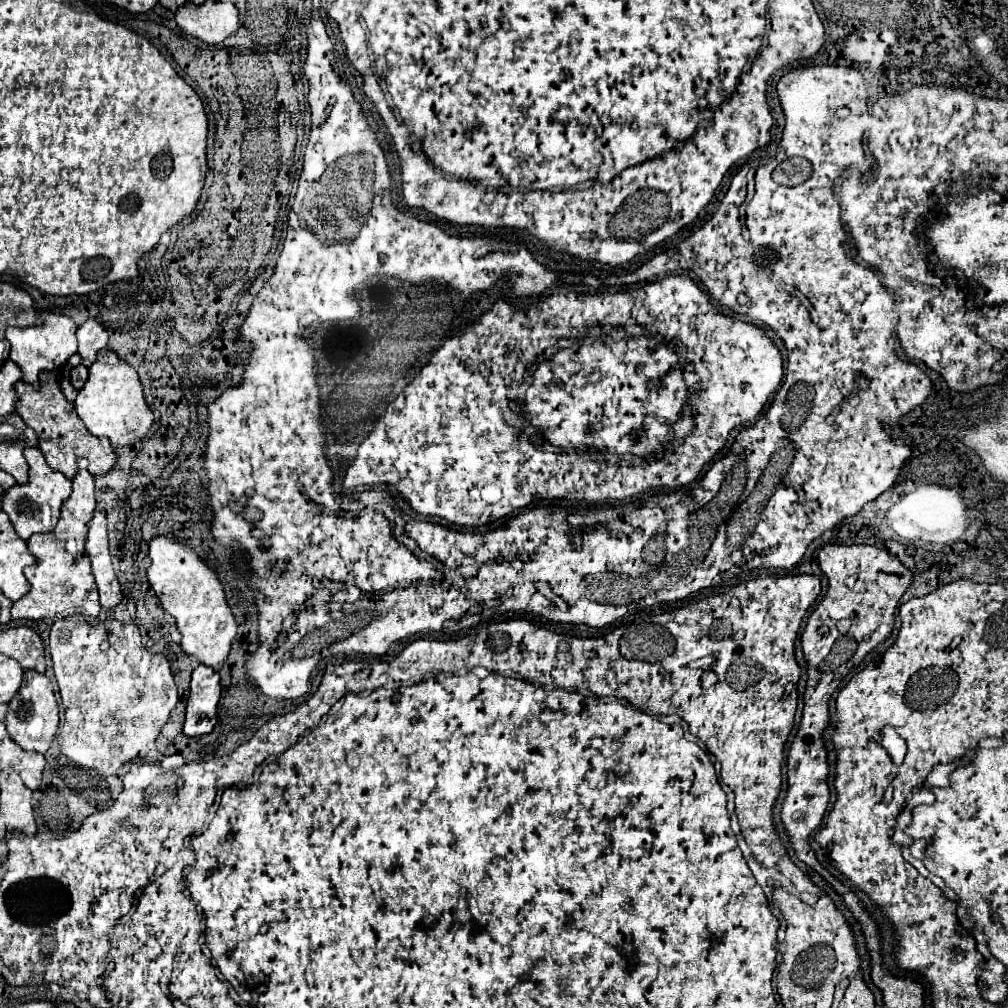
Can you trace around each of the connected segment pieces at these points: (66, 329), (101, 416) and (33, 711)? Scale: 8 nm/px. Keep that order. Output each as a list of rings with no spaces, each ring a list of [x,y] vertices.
[[[38,310],[38,312],[40,312],[40,318],[44,320],[44,324],[6,330],[6,340],[12,346],[10,360],[16,362],[16,366],[20,366],[22,380],[32,386],[38,386],[38,374],[42,370],[62,368],[66,364],[66,360],[72,354],[76,354],[76,336],[74,334],[76,334],[78,326],[62,314],[54,314],[54,312],[46,312],[46,310]]]
[[[110,348],[100,352],[100,358],[90,366],[90,376],[74,402],[78,418],[92,436],[106,436],[114,448],[132,446],[142,440],[152,426],[152,412],[144,402],[138,372],[122,362]]]
[[[26,670],[22,686],[18,694],[8,702],[8,714],[4,720],[10,738],[24,750],[34,752],[46,752],[52,744],[52,738],[58,730],[58,702],[54,696],[54,688],[46,674],[40,674],[36,670]]]

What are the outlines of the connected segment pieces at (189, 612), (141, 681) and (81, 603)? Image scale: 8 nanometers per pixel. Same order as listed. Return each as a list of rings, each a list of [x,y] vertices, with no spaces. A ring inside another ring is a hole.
[[[156,536],[150,540],[150,560],[148,582],[158,594],[162,608],[176,618],[178,632],[182,634],[182,652],[198,658],[214,670],[220,670],[230,652],[232,638],[236,636],[236,622],[226,604],[220,580],[188,544],[176,542],[168,536]]]
[[[80,614],[54,620],[48,648],[52,654],[54,674],[64,706],[64,724],[58,730],[60,742],[68,748],[74,748],[74,742],[80,746],[82,740],[84,746],[90,746],[90,742],[96,742],[96,738],[104,738],[104,750],[108,750],[108,758],[116,758],[116,762],[124,764],[146,754],[166,724],[170,710],[178,702],[178,690],[166,656],[144,648],[136,624],[118,620],[90,624]]]
[[[78,460],[78,474],[72,480],[72,494],[62,502],[60,520],[52,532],[34,534],[28,540],[28,550],[36,558],[36,564],[24,570],[30,582],[30,592],[12,606],[12,618],[54,618],[68,612],[80,612],[86,618],[98,618],[100,602],[98,590],[92,580],[90,562],[84,554],[84,542],[88,532],[88,522],[96,508],[94,500],[94,476],[88,472],[88,462]]]

